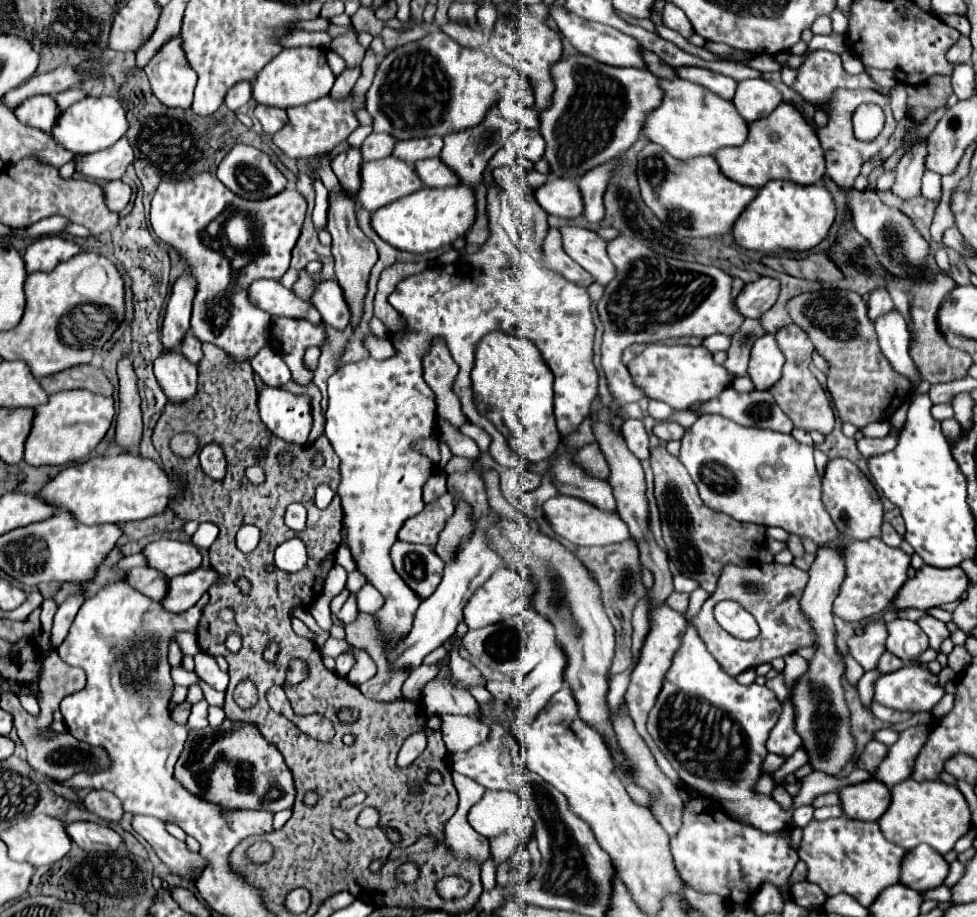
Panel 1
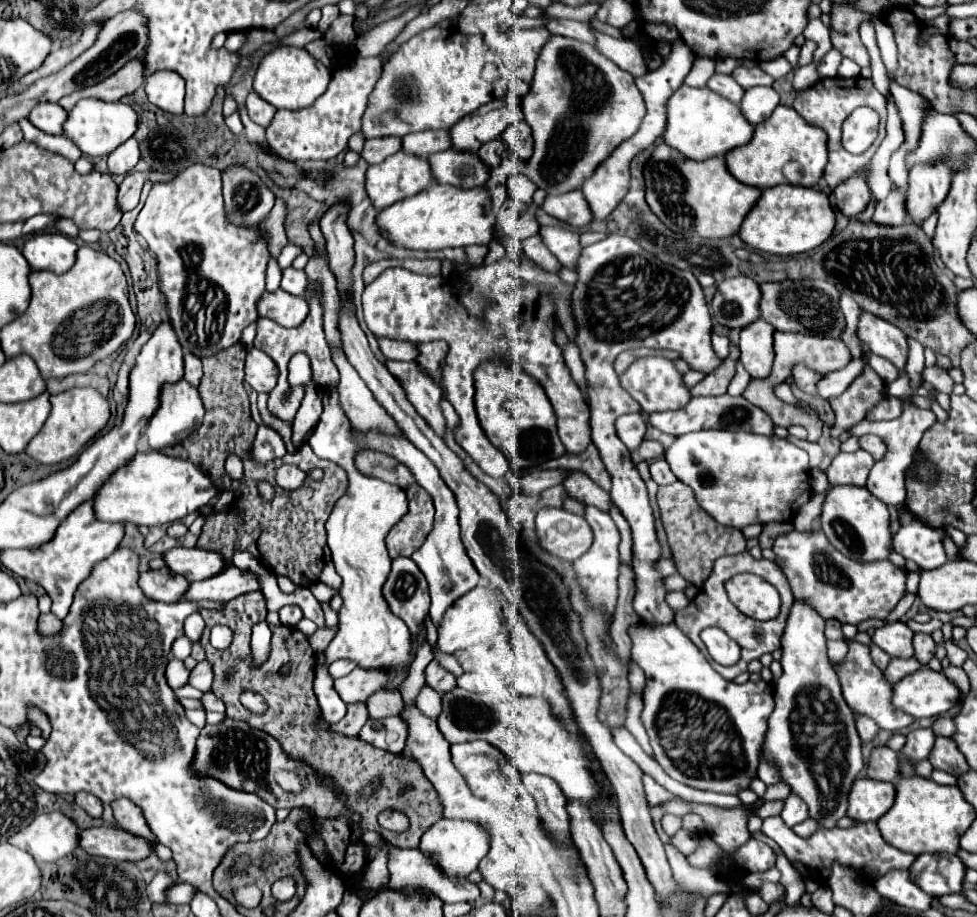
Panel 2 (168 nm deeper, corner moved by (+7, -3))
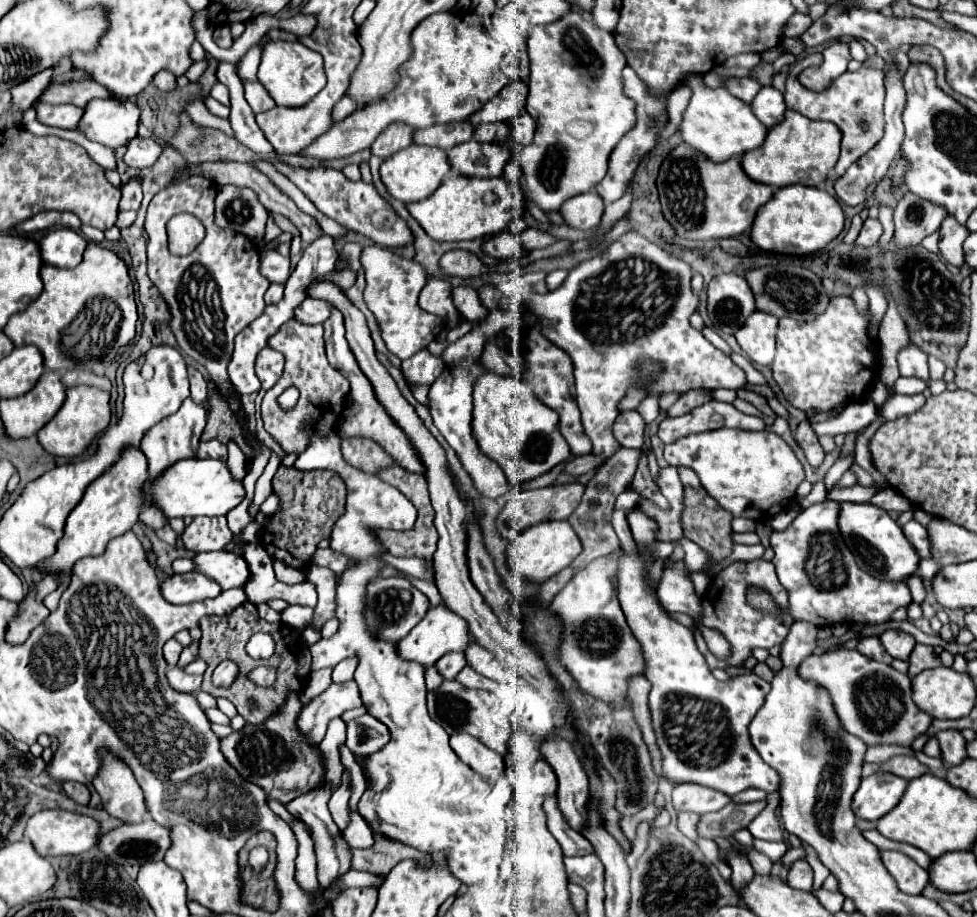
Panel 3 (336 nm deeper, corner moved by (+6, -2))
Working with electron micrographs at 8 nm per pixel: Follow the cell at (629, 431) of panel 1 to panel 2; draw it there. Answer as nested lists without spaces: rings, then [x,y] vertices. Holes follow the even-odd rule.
[[[640,413],[622,415],[616,419],[616,433],[628,449],[636,449],[646,433],[646,419]]]

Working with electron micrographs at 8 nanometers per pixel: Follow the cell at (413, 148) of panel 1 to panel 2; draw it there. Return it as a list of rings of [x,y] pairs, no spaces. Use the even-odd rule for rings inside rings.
[[[420,131],[410,133],[402,139],[402,151],[420,157],[430,157],[432,153],[446,149],[450,149],[450,131]],[[416,151],[428,151],[428,153],[416,153]]]

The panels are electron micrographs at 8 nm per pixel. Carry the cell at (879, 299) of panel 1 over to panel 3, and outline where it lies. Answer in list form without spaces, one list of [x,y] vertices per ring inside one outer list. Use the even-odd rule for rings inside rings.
[[[907,344],[905,348],[899,350],[897,364],[899,364],[901,376],[915,376],[915,378],[923,378],[923,380],[929,378],[927,354],[915,344]]]

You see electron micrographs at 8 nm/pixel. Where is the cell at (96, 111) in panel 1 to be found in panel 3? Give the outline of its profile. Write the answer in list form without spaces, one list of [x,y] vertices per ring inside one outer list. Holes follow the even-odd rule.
[[[97,98],[85,106],[85,114],[77,128],[89,140],[115,150],[137,136],[139,114],[139,106],[131,100]]]

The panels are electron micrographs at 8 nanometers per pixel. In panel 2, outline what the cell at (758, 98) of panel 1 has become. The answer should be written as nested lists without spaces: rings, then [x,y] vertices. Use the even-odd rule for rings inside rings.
[[[754,87],[744,93],[740,109],[752,125],[758,125],[772,115],[776,105],[778,105],[778,93],[772,87]]]

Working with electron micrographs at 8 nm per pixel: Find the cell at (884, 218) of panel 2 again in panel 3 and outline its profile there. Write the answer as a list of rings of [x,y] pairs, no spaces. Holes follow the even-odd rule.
[[[867,218],[867,220],[863,222],[863,230],[861,230],[859,238],[857,238],[857,244],[859,244],[859,246],[877,244],[879,238],[881,238],[881,234],[883,234],[881,222],[879,222],[879,220],[873,220],[873,218]]]

